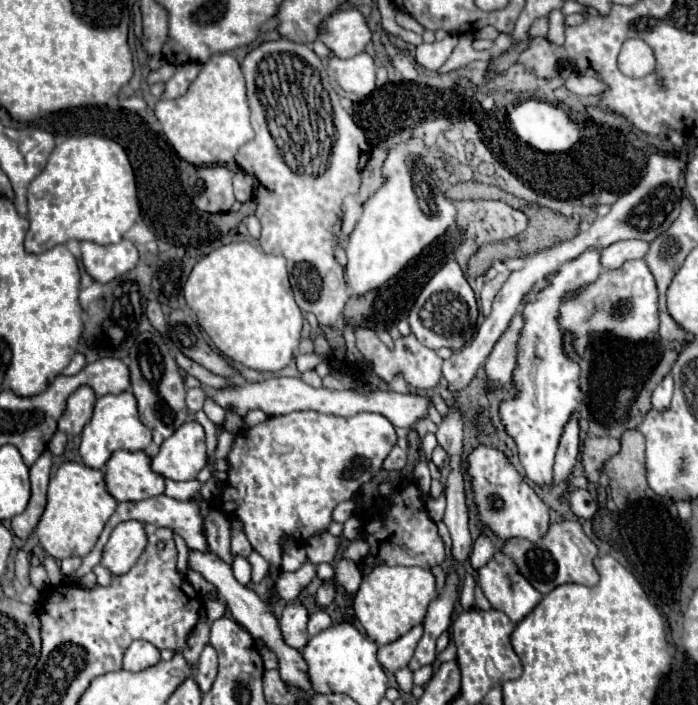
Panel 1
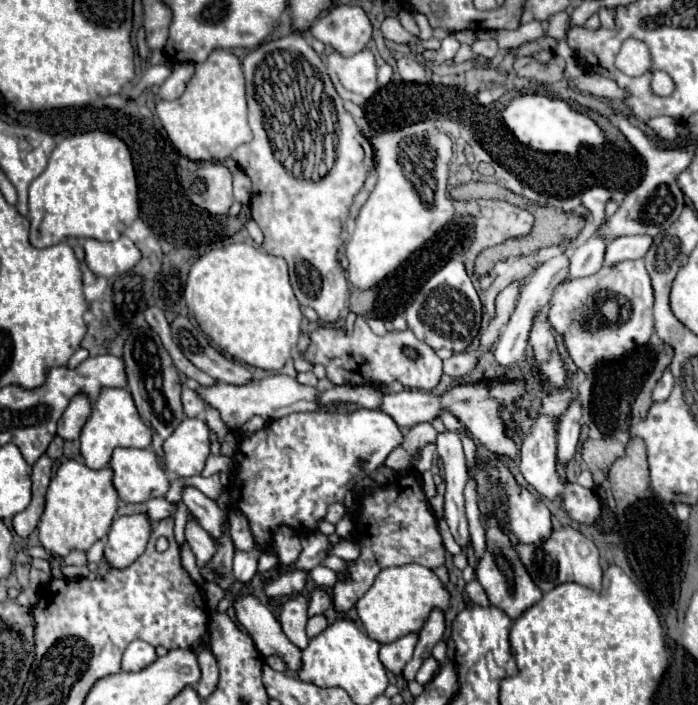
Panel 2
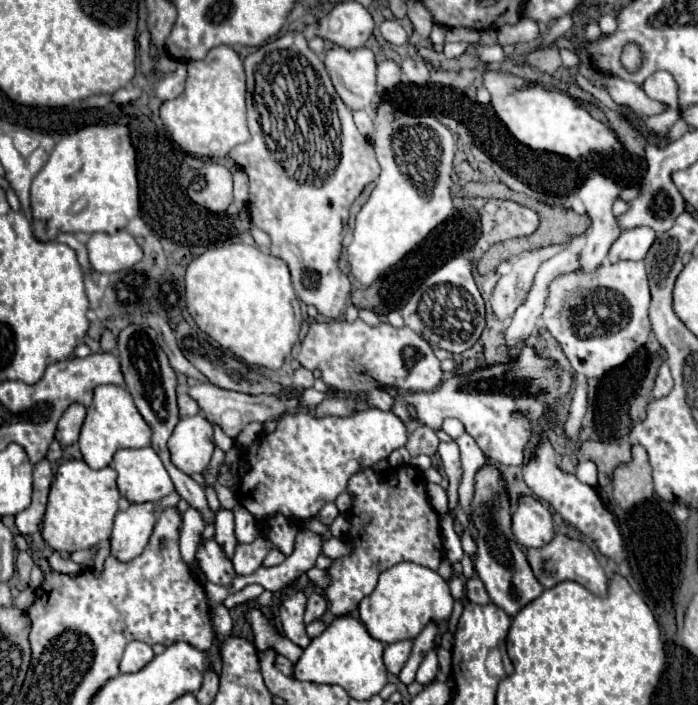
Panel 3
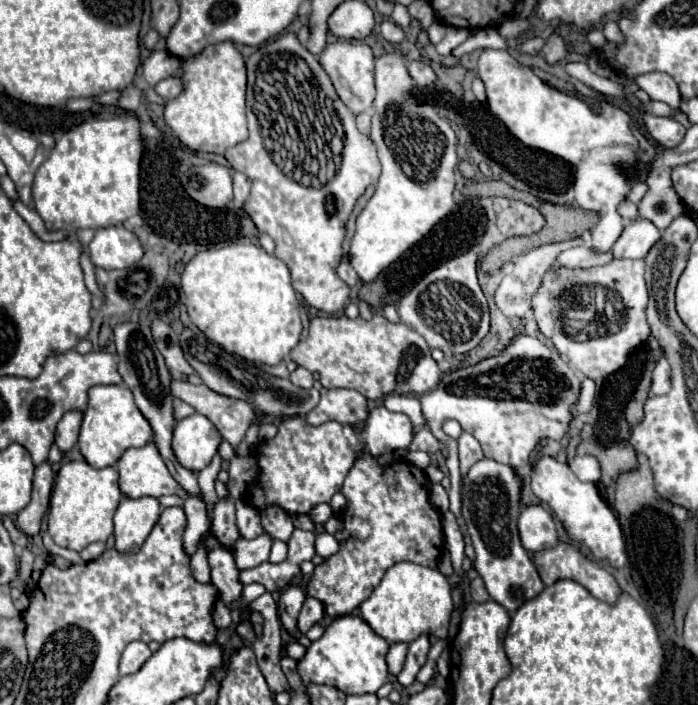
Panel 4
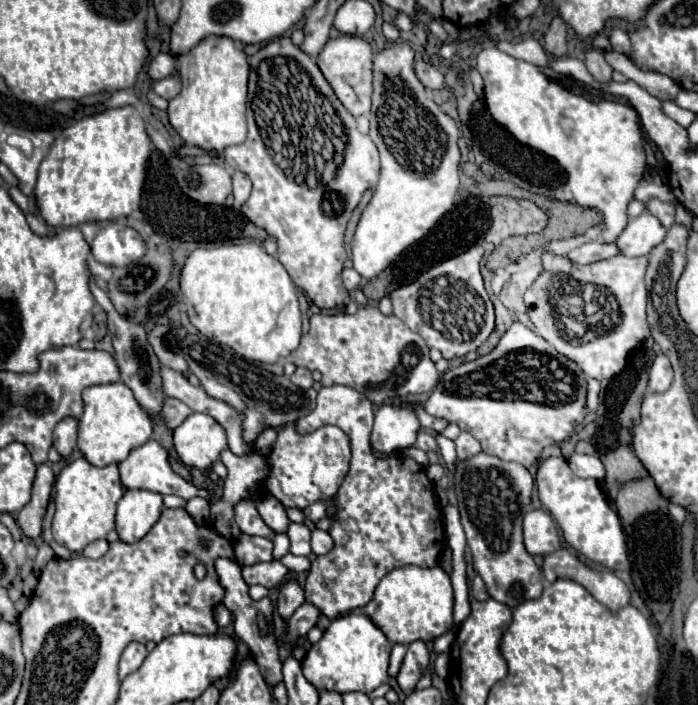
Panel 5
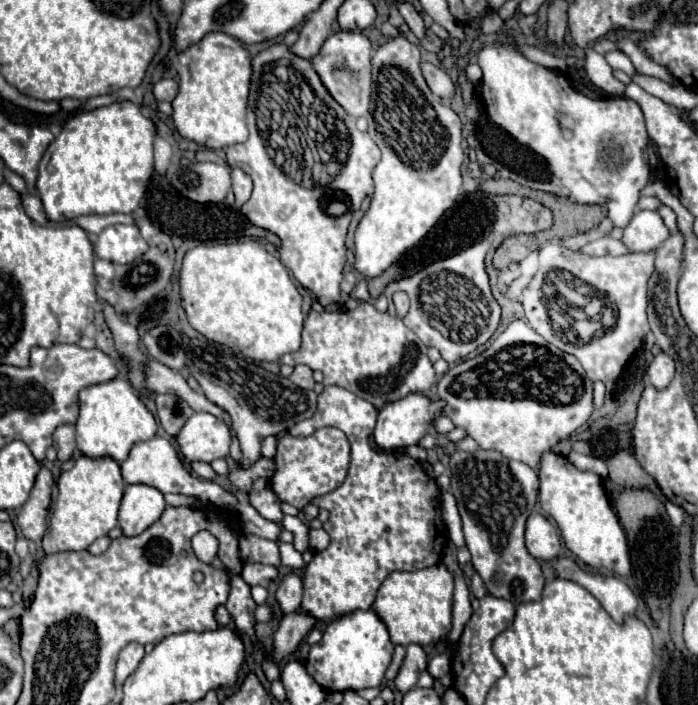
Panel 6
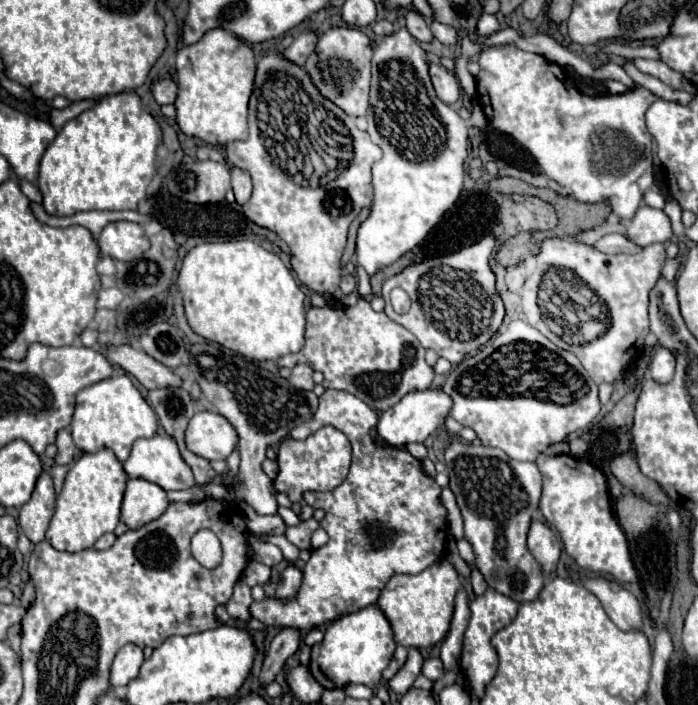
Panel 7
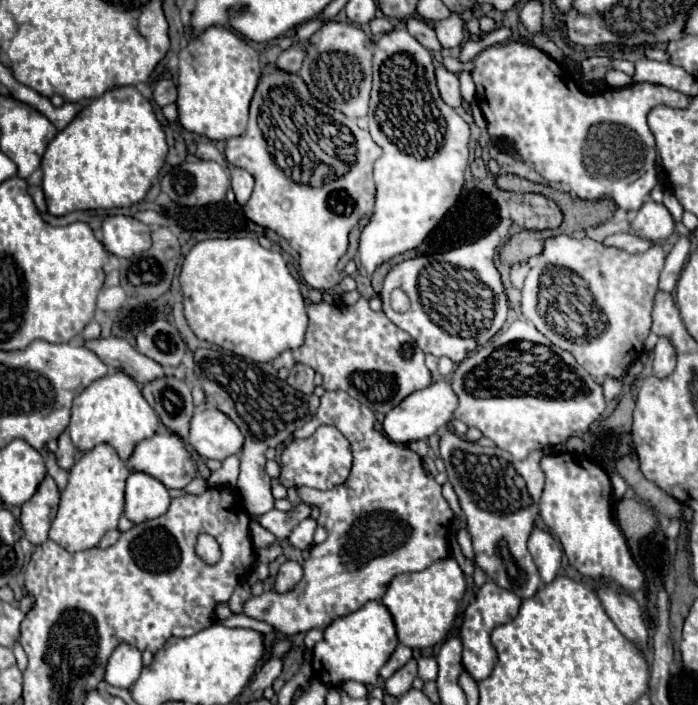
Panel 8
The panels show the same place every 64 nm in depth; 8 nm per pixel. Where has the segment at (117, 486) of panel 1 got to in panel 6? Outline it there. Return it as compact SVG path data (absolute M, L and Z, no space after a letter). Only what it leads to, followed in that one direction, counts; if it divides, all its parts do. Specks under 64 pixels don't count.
M150 438L146 442L136 444L130 450L130 456L120 464L122 468L122 476L126 480L126 484L146 484L152 486L156 490L160 490L162 494L174 492L174 494L184 494L184 496L194 496L198 498L202 504L206 506L216 506L216 508L234 508L236 506L236 496L228 490L224 490L214 482L204 482L198 480L194 476L190 476L184 466L182 460L178 458L178 452L174 448L174 444L166 438Z

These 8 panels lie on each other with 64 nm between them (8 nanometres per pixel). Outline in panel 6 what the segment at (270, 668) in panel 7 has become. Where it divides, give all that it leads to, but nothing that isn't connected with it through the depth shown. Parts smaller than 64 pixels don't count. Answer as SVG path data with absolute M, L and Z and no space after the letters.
M296 610L292 614L286 614L280 622L278 632L274 634L274 646L272 646L272 658L280 662L284 656L292 654L300 640L314 628L316 618L308 612Z

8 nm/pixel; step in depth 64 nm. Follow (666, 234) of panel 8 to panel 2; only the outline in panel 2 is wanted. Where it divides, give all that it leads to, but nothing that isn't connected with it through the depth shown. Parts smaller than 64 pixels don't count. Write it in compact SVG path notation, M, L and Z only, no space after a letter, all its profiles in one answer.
M622 236L620 240L612 240L606 246L604 264L616 266L618 262L624 262L624 260L642 258L648 252L650 244L652 244L650 236Z

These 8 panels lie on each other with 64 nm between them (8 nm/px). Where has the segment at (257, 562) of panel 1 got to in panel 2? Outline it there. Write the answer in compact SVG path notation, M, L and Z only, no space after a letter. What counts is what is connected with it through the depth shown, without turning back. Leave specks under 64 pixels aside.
M266 552L260 554L260 558L258 558L258 574L264 574L264 572L276 568L276 566L278 566L278 558L276 556L266 554Z

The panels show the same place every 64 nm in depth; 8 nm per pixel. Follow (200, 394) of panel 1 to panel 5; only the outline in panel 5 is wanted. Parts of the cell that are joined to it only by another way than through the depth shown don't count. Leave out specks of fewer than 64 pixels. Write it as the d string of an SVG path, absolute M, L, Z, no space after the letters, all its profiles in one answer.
M166 398L162 416L164 416L164 422L166 422L166 426L170 430L174 430L176 426L180 426L184 422L184 418L190 416L190 414L192 414L192 410L184 402L180 402L176 398Z

